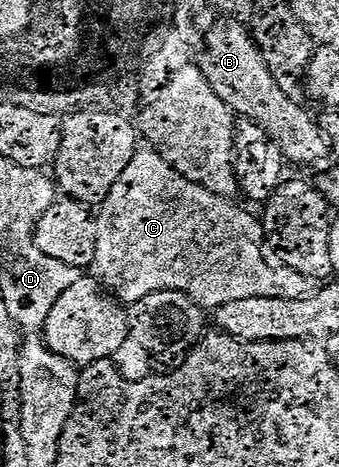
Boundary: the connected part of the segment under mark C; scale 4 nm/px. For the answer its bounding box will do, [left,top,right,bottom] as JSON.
[95,148,318,311]

